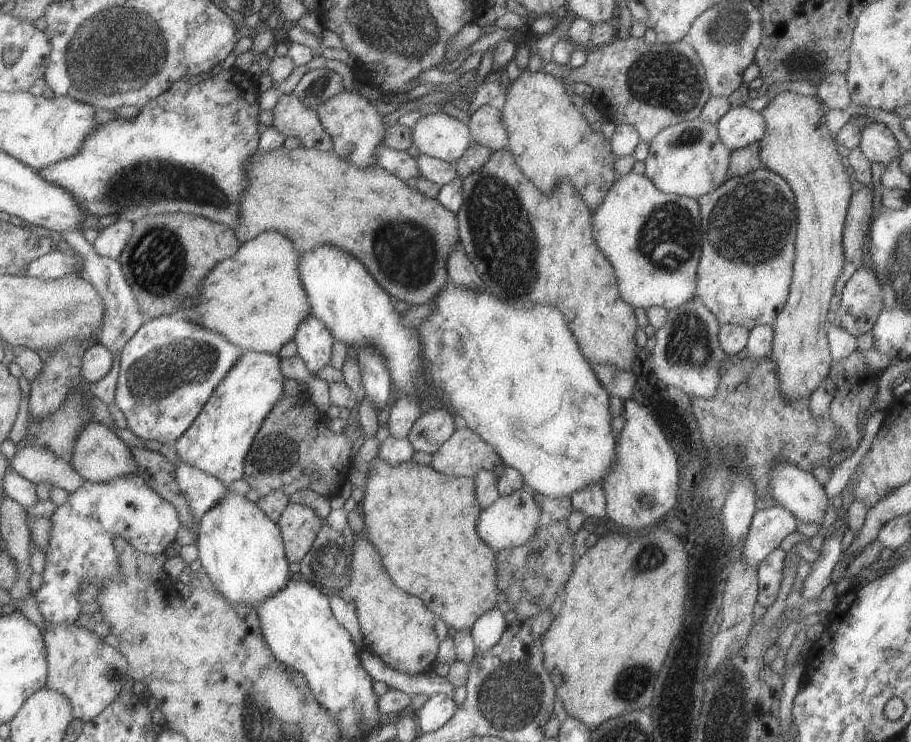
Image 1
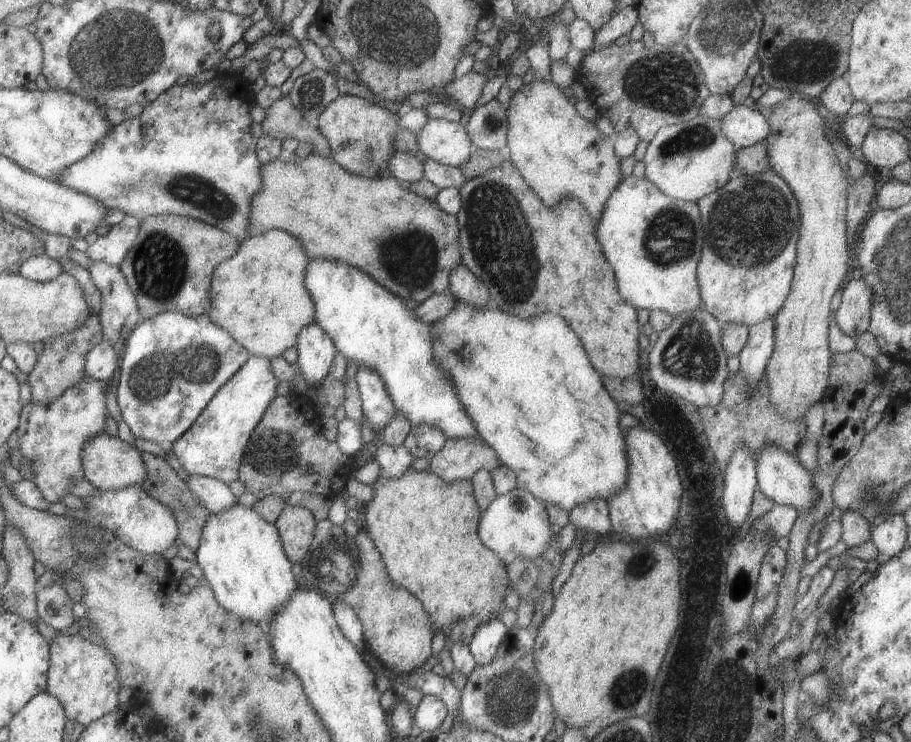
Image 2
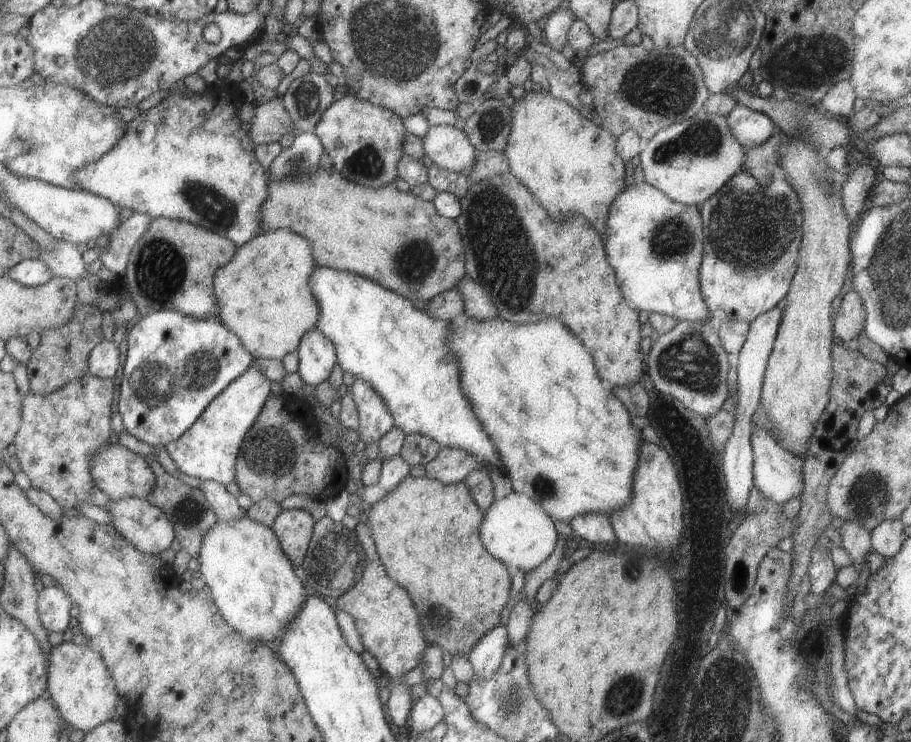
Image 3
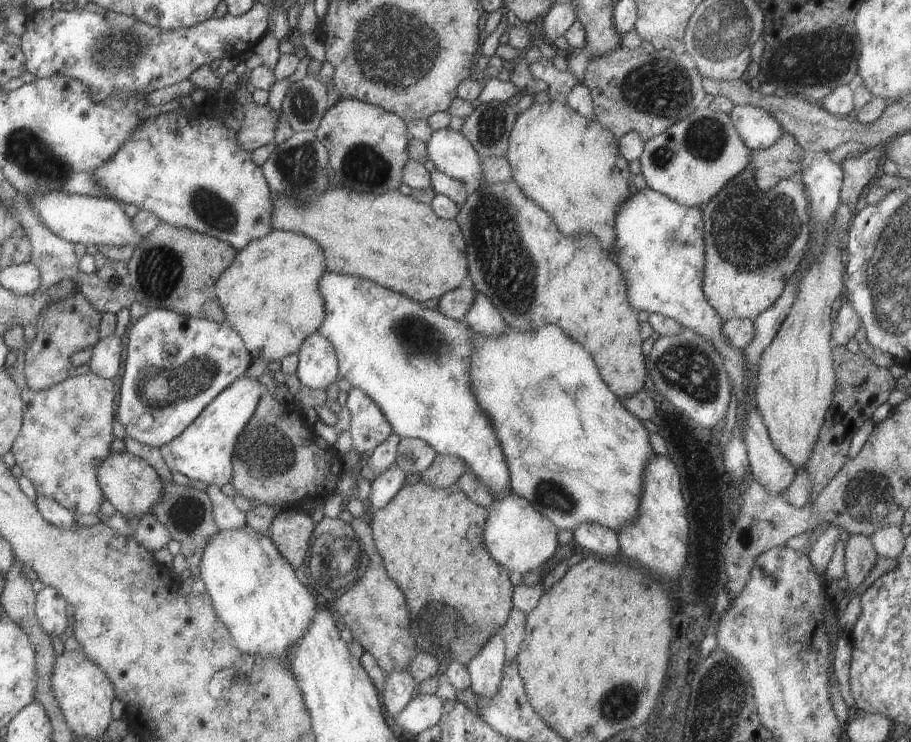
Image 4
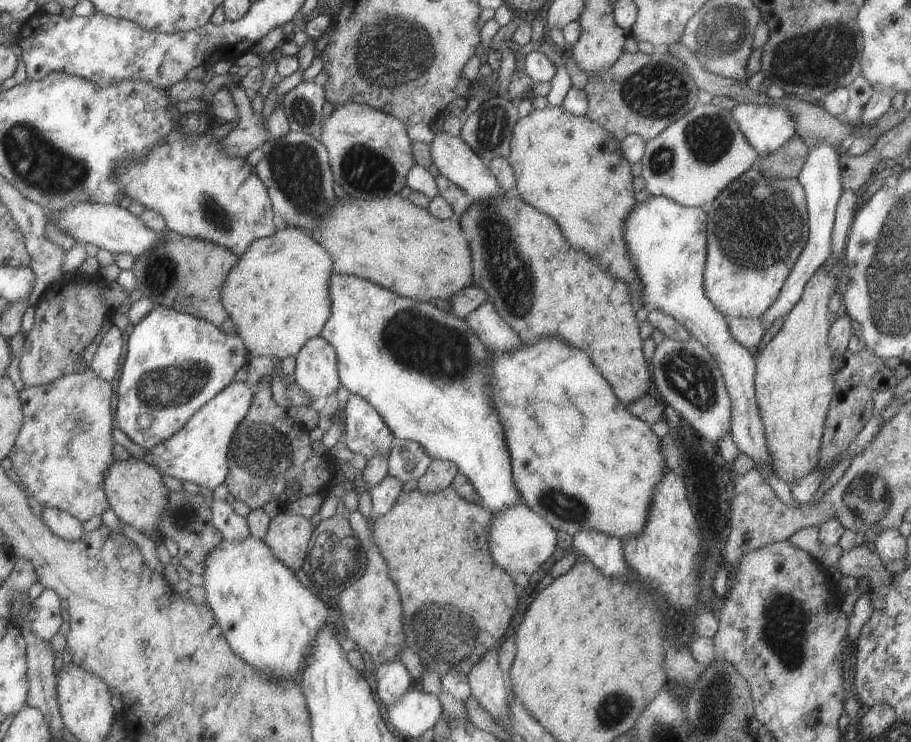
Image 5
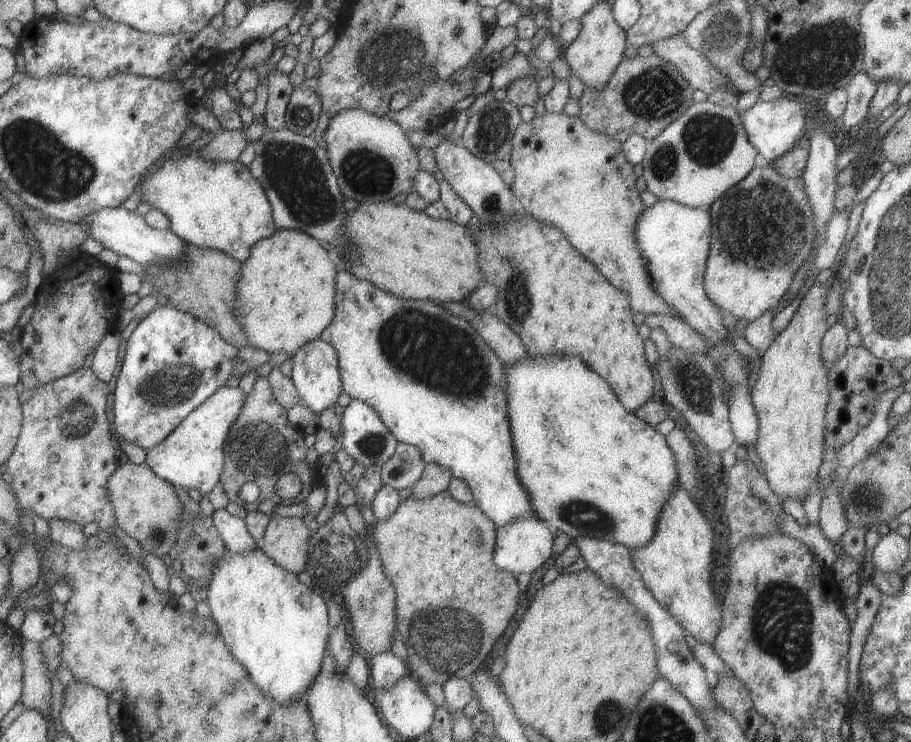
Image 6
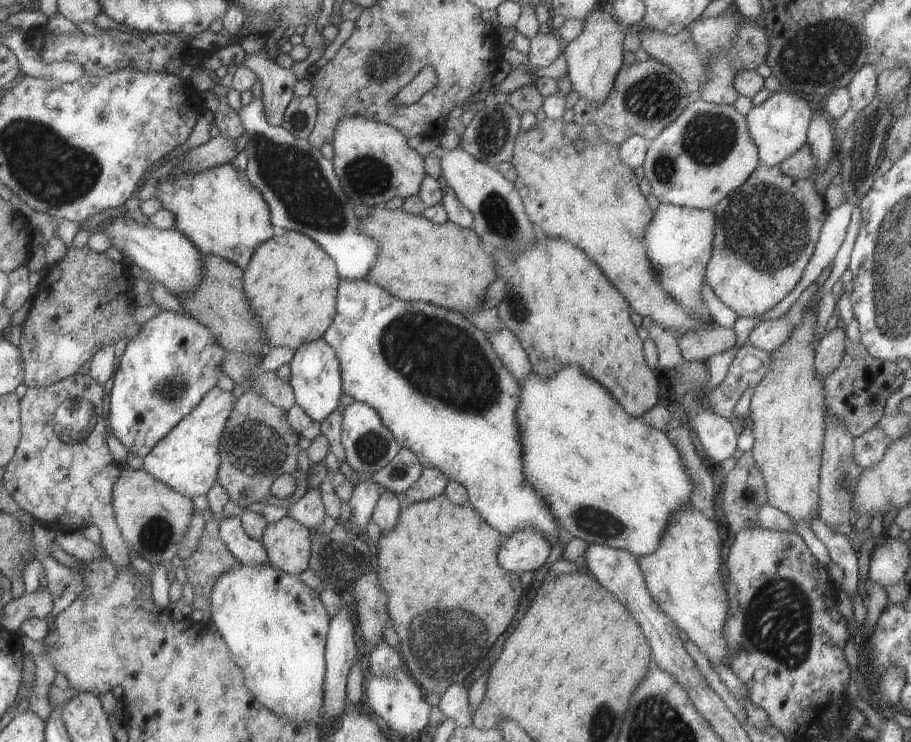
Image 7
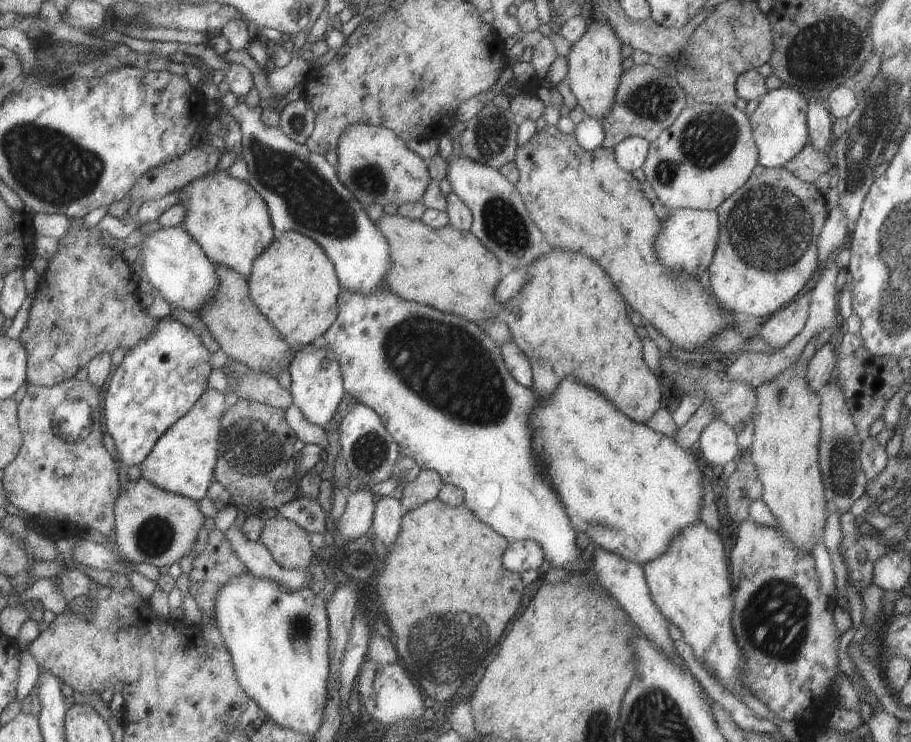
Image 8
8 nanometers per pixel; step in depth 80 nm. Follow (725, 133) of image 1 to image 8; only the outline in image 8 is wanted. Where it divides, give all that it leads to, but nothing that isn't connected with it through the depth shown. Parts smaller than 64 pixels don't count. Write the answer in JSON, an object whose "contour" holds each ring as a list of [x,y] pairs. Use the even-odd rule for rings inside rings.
{"contour":[[[781,86],[768,90],[758,98],[758,105],[749,116],[753,140],[758,150],[758,164],[765,168],[779,168],[808,144],[806,112],[808,100],[798,90]]]}

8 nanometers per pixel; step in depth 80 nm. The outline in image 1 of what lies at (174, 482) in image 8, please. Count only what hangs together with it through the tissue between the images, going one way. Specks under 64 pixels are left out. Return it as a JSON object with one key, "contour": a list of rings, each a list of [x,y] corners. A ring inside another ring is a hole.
{"contour":[[[244,351],[213,388],[196,419],[174,443],[177,456],[192,467],[224,482],[225,485],[242,478],[245,456],[251,448],[253,437],[273,405],[283,396],[283,378],[279,371],[279,357],[276,354]]]}

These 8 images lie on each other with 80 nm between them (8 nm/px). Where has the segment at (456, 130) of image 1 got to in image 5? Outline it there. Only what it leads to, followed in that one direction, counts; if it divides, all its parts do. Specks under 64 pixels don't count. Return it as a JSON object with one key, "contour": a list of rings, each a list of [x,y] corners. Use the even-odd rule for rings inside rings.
{"contour":[[[437,131],[428,144],[432,164],[438,170],[439,175],[443,175],[456,187],[463,190],[470,202],[488,201],[492,196],[501,193],[498,180],[494,174],[485,166],[485,163],[463,142],[460,135],[452,136],[442,131]]]}

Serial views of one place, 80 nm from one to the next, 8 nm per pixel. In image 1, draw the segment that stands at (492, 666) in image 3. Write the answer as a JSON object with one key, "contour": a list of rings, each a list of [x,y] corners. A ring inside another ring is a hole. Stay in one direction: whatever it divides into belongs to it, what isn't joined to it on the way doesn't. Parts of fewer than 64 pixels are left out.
{"contour":[[[495,607],[481,614],[470,628],[475,653],[482,653],[491,648],[505,630],[505,625],[502,612]]]}

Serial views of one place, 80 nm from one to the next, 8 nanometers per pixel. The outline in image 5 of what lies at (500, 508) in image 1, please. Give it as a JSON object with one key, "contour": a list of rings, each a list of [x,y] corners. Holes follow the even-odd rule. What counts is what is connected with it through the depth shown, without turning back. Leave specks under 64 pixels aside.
{"contour":[[[523,500],[517,501],[510,507],[505,507],[497,514],[493,514],[489,525],[489,550],[491,550],[491,558],[495,564],[510,574],[523,572],[530,575],[535,572],[555,550],[555,534],[556,530],[545,522],[538,514],[535,514]]]}

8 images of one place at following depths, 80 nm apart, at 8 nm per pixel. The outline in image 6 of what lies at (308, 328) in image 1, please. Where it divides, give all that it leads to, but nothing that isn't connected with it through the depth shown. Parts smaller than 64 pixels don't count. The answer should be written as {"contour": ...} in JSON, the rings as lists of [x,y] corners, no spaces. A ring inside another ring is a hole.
{"contour":[[[313,339],[300,346],[291,357],[292,365],[289,377],[302,400],[301,404],[315,414],[333,406],[342,386],[338,373],[338,358],[331,344],[321,339]]]}

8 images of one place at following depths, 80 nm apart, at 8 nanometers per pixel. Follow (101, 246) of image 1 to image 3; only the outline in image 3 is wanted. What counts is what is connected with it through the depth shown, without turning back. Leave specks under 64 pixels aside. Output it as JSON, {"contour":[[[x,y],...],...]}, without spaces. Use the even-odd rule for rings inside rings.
{"contour":[[[133,213],[121,221],[117,230],[110,234],[104,248],[94,245],[82,253],[85,266],[97,258],[113,275],[122,275],[132,244],[144,234],[150,220],[148,214]]]}

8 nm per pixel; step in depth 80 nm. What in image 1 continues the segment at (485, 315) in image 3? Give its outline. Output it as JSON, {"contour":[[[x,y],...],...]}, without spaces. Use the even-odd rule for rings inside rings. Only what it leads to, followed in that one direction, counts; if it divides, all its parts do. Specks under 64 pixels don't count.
{"contour":[[[458,240],[447,257],[446,271],[448,280],[452,283],[463,284],[467,288],[483,288],[479,274],[475,272],[471,259]]]}

